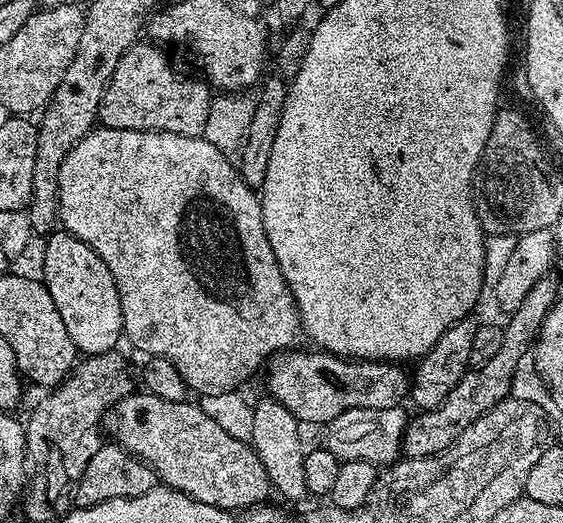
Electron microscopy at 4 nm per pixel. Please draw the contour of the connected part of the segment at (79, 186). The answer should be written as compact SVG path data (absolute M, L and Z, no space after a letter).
M96 128L83 137L76 146L65 156L65 160L61 164L61 172L59 173L59 213L57 222L62 229L67 230L73 236L77 236L77 240L81 240L85 244L89 244L89 248L93 248L97 252L97 256L101 256L101 260L105 260L105 268L109 268L109 272L113 276L113 280L117 284L117 292L121 296L121 312L123 313L123 334L136 346L139 350L144 350L144 355L153 358L164 358L169 360L169 364L173 364L173 368L177 368L177 372L181 372L181 376L185 380L188 391L194 392L199 396L221 396L229 394L240 389L242 382L247 382L255 373L264 369L268 358L273 354L279 353L281 350L292 349L296 345L295 337L300 337L301 327L299 325L299 309L295 307L295 298L291 295L289 284L285 280L285 276L281 272L281 268L275 262L273 256L273 248L269 244L269 236L265 236L265 224L263 223L263 204L260 195L252 190L249 184L245 184L245 180L239 175L236 163L231 162L230 157L223 153L217 147L209 142L203 136L194 138L193 136L181 136L177 132L165 132L164 130L109 130L106 128Z

